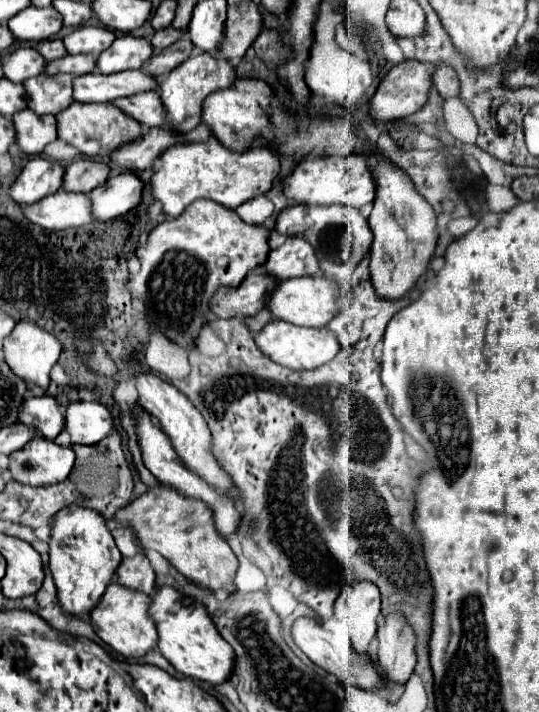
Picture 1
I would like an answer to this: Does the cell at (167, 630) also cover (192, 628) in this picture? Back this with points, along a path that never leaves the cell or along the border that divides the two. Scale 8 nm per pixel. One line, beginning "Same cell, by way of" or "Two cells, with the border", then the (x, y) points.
Same cell, by way of (179, 625)

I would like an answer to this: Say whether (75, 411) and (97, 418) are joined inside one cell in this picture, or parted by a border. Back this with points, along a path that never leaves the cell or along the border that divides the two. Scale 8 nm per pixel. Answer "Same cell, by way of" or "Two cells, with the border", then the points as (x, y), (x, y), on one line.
Same cell, by way of (86, 411)

